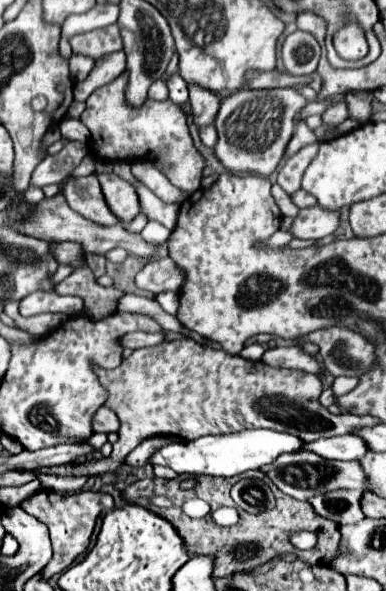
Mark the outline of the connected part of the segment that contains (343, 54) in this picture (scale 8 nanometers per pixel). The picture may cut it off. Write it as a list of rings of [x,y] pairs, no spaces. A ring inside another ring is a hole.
[[[349,23],[347,27],[343,27],[341,31],[337,31],[337,35],[333,37],[335,43],[335,51],[341,59],[347,61],[355,61],[365,57],[367,53],[367,43],[365,43],[365,35],[361,31],[361,27],[357,27],[355,23]]]

